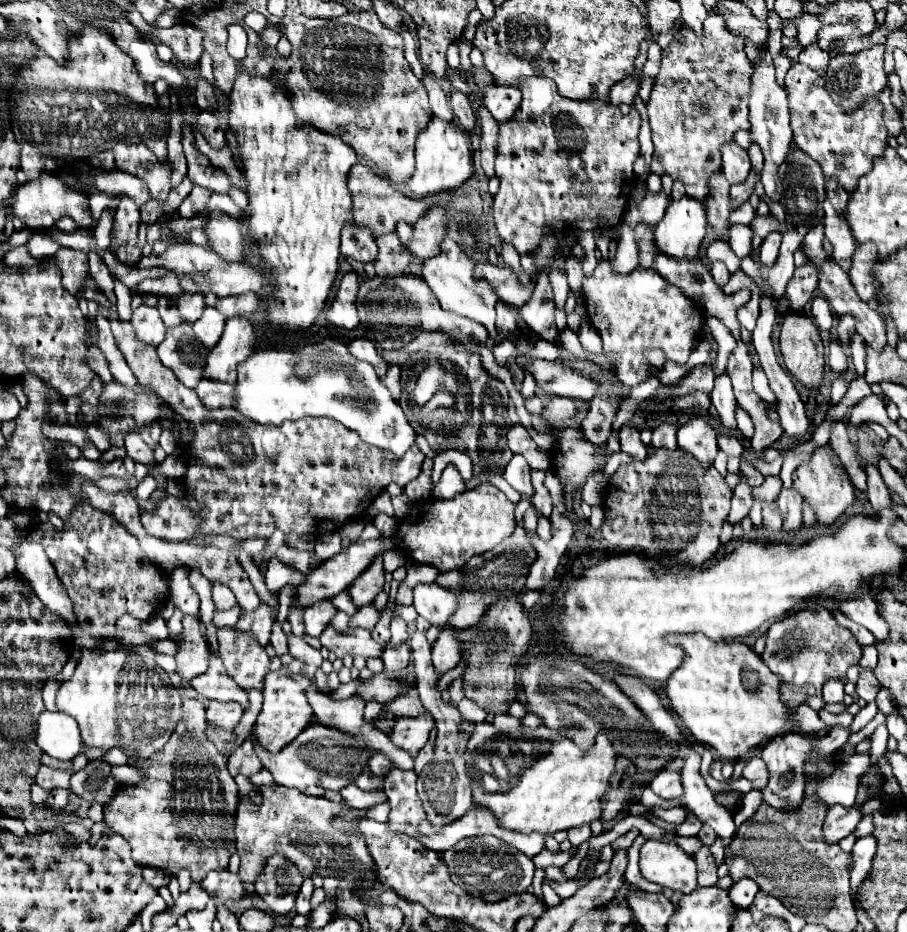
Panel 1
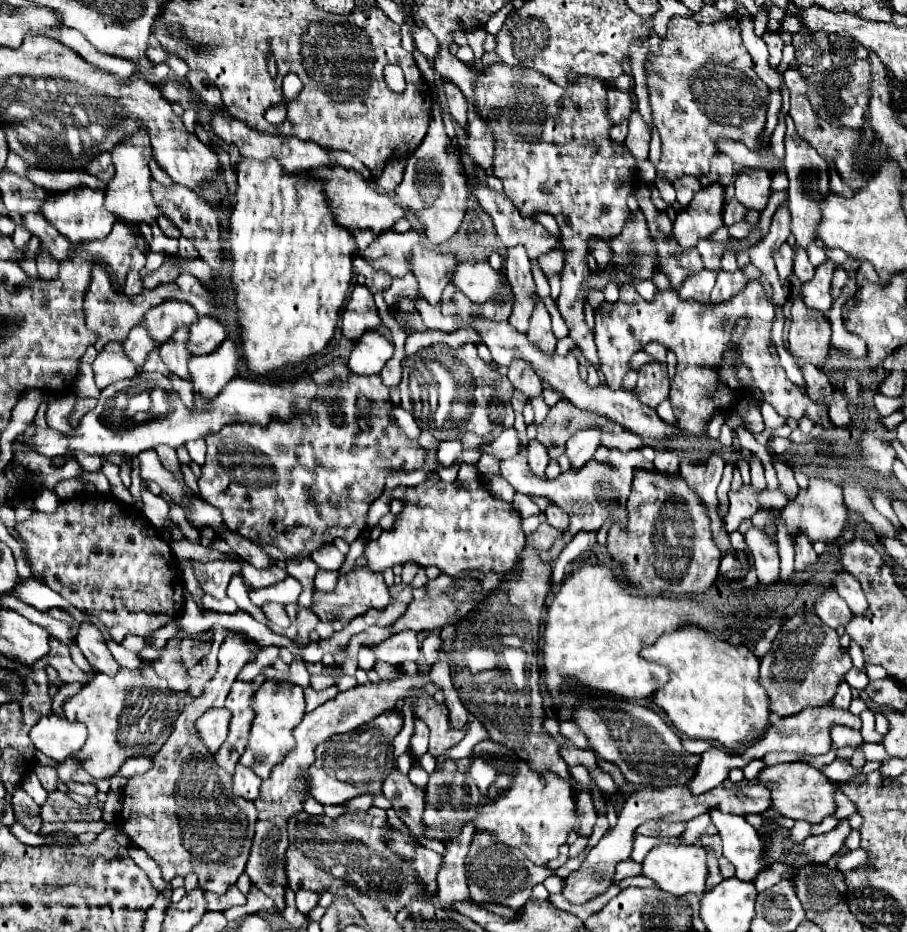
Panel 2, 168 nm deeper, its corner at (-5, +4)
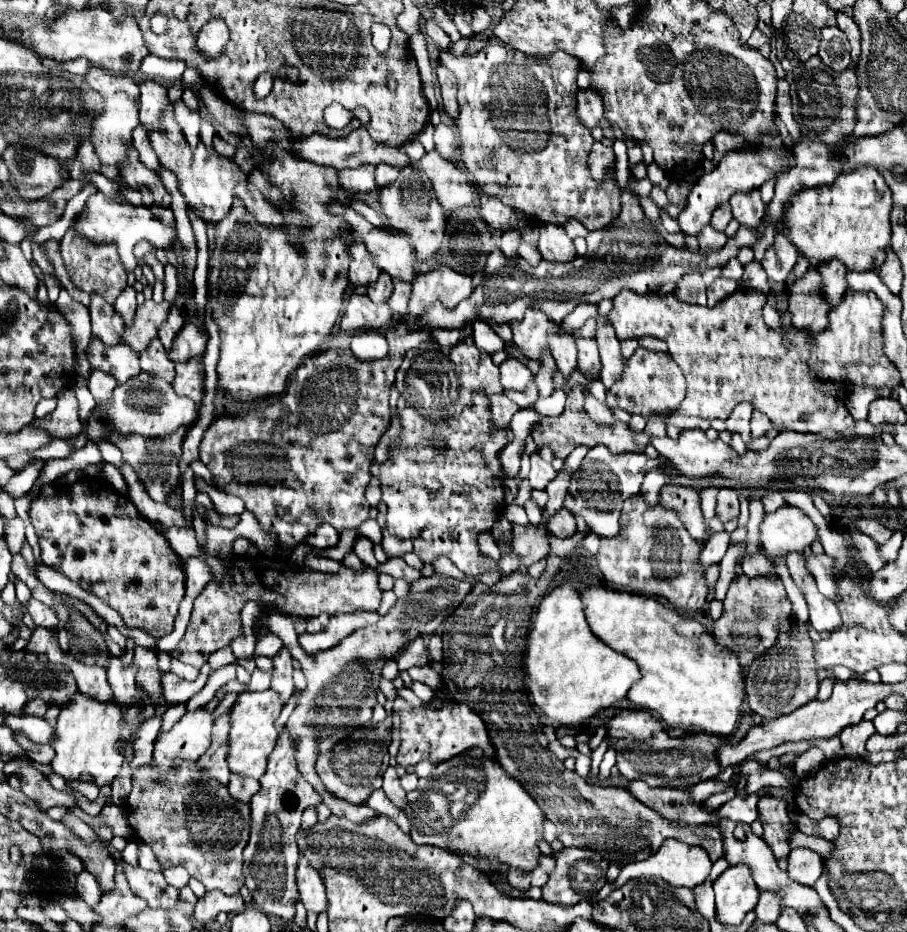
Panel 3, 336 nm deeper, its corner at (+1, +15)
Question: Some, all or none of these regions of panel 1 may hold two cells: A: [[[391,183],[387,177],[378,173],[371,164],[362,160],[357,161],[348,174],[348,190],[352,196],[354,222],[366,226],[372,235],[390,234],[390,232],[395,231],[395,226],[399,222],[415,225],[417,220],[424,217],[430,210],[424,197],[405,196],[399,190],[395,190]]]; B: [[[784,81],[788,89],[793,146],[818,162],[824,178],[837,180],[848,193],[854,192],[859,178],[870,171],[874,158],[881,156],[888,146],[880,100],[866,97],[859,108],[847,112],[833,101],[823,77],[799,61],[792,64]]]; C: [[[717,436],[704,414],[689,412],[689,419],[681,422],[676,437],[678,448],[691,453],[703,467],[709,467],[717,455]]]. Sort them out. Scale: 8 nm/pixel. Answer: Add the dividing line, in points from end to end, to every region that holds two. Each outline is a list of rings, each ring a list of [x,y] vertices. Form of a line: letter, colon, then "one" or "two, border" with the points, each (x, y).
A: one
B: one
C: one

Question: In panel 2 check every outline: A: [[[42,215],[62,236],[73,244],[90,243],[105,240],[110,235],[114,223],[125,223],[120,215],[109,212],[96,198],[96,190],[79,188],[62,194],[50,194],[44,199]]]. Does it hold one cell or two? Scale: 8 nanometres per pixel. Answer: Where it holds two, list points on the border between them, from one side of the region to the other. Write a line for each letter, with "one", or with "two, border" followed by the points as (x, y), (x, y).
A: one

